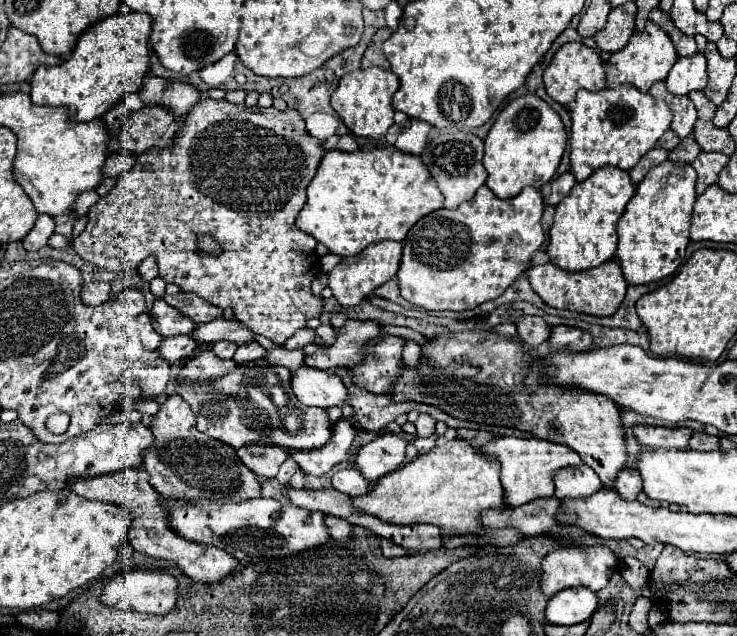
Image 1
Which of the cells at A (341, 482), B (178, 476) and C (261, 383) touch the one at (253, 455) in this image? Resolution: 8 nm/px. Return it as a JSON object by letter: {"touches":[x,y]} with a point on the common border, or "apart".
{"A":"apart","B":{"touches":[246,466]},"C":{"touches":[263,443]}}

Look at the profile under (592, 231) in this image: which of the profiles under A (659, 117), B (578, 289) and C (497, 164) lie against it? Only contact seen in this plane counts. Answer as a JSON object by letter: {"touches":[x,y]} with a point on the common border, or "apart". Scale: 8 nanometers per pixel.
{"A":{"touches":[602,167]},"B":{"touches":[581,270]},"C":"apart"}

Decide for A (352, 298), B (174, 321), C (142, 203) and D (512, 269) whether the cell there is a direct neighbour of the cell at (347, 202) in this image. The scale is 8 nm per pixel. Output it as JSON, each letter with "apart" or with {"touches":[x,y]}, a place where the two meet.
{"A":{"touches":[369,245]},"B":"apart","C":{"touches":[305,202]},"D":{"touches":[419,219]}}

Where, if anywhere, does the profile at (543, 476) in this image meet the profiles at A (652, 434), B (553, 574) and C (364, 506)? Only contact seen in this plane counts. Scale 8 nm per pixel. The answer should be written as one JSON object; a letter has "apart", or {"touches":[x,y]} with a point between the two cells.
{"A":"apart","B":"apart","C":{"touches":[500,473]}}

